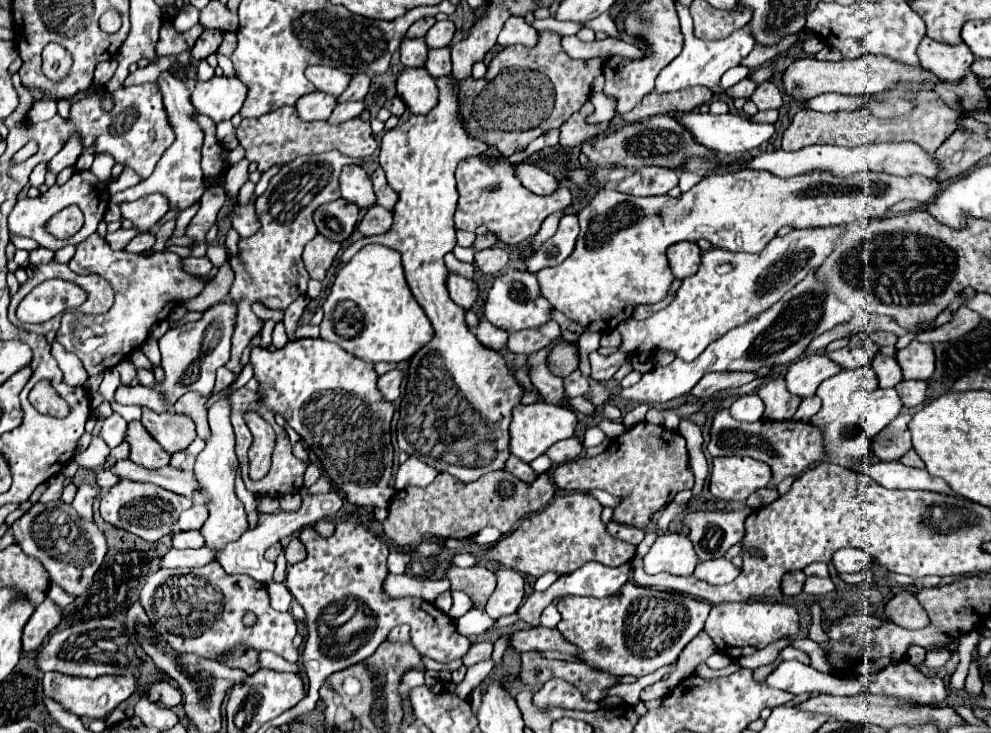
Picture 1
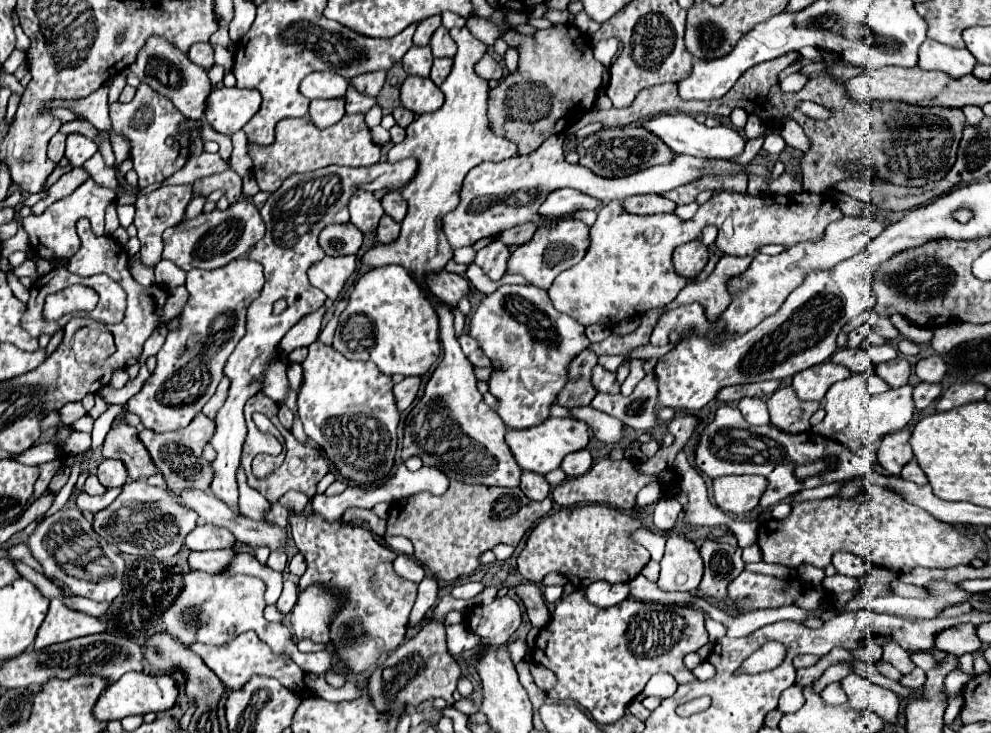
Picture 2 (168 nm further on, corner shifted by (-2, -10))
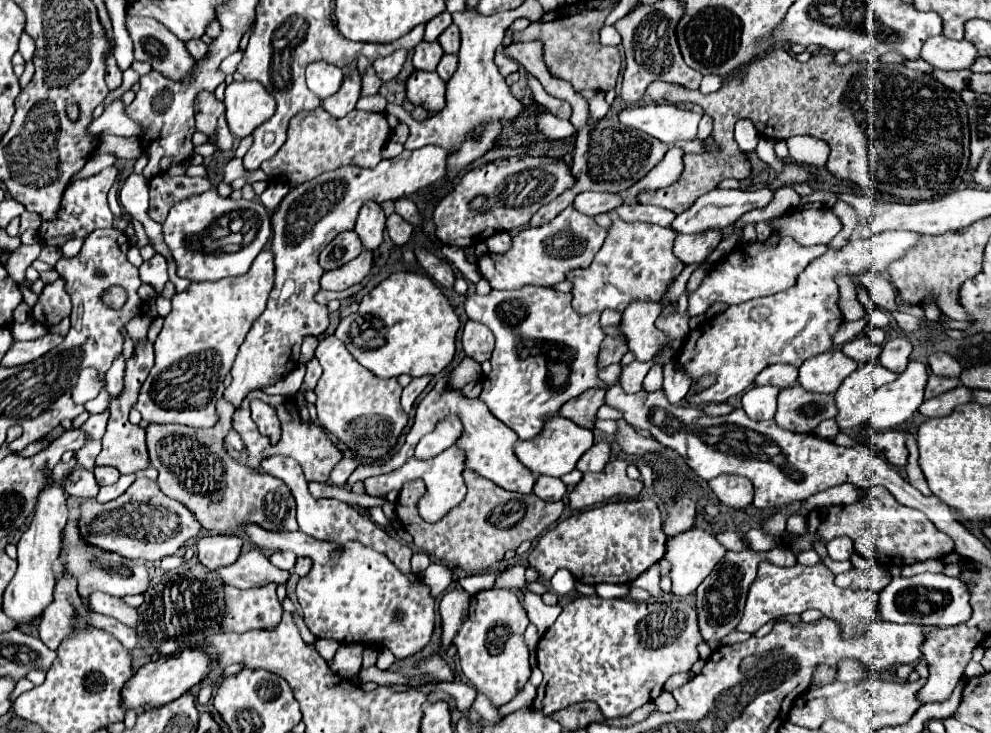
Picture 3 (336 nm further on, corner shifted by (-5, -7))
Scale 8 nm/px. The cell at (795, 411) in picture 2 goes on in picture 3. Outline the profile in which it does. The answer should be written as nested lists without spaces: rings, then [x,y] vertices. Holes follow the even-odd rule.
[[[800,385],[782,389],[778,395],[778,411],[774,421],[796,433],[812,433],[820,421],[836,417],[834,395],[810,393]]]

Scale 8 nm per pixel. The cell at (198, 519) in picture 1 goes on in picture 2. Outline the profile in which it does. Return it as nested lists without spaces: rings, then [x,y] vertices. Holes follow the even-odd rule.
[[[201,524],[197,526],[193,532],[187,534],[185,538],[185,546],[189,550],[215,550],[215,548],[231,548],[235,542],[233,534],[229,534],[227,530],[221,530],[217,526],[209,526],[209,524]]]

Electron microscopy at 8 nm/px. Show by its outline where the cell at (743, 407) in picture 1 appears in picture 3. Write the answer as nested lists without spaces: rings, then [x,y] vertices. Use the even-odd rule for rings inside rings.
[[[774,385],[752,387],[742,397],[742,409],[752,419],[772,419],[776,413],[778,393],[780,393],[780,387],[774,387]]]

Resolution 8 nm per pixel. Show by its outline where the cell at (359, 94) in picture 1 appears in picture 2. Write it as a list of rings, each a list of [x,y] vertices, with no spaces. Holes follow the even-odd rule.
[[[383,70],[373,72],[373,74],[361,74],[361,76],[357,76],[357,78],[351,80],[351,86],[353,86],[357,92],[365,94],[365,96],[377,96],[379,90],[383,88],[385,74],[387,74],[387,72],[383,72]]]

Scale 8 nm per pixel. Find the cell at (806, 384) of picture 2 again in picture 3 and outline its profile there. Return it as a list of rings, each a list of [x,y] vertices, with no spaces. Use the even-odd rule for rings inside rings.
[[[834,349],[806,359],[806,363],[800,367],[798,383],[812,393],[834,393],[856,369],[856,361],[846,357],[840,349]]]

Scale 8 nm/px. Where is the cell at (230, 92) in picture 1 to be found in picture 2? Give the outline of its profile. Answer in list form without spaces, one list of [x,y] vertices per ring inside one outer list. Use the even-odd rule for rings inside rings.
[[[215,88],[207,96],[205,120],[213,130],[221,134],[235,134],[241,130],[261,106],[261,94],[257,90],[241,88]]]

